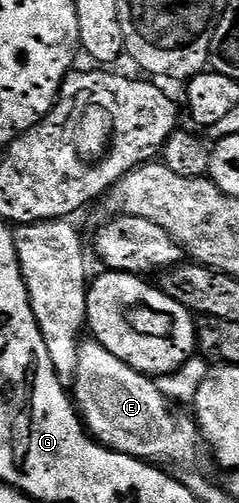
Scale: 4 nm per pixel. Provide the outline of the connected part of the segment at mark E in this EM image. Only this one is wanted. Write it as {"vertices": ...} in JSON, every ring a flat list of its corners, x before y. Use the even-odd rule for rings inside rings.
{"vertices":[[96,339,86,340,82,344,75,384,75,397,88,432,106,449,113,449,116,453,128,457,139,457,150,463,165,463,161,461,191,460,197,453,197,444,202,444,203,438,196,420,192,416,177,418,173,414,174,406,169,398,163,395,163,391,159,391,152,376,132,369,130,365,123,363,123,359,115,359,115,355,111,355,111,351,107,351,107,347]]}

